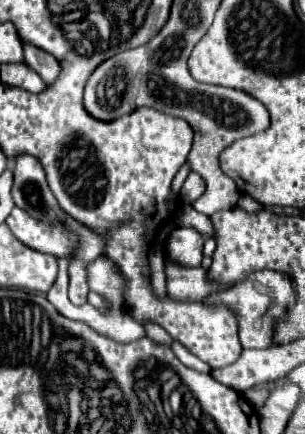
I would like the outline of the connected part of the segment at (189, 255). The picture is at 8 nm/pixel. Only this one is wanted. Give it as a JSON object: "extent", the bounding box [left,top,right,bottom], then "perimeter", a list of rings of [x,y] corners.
{"extent":[166,228,204,266],"perimeter":[[[178,228],[178,232],[174,232],[168,242],[170,244],[166,248],[166,254],[170,256],[172,262],[182,264],[182,266],[198,266],[202,262],[204,238],[202,234],[198,234],[198,230]]]}

